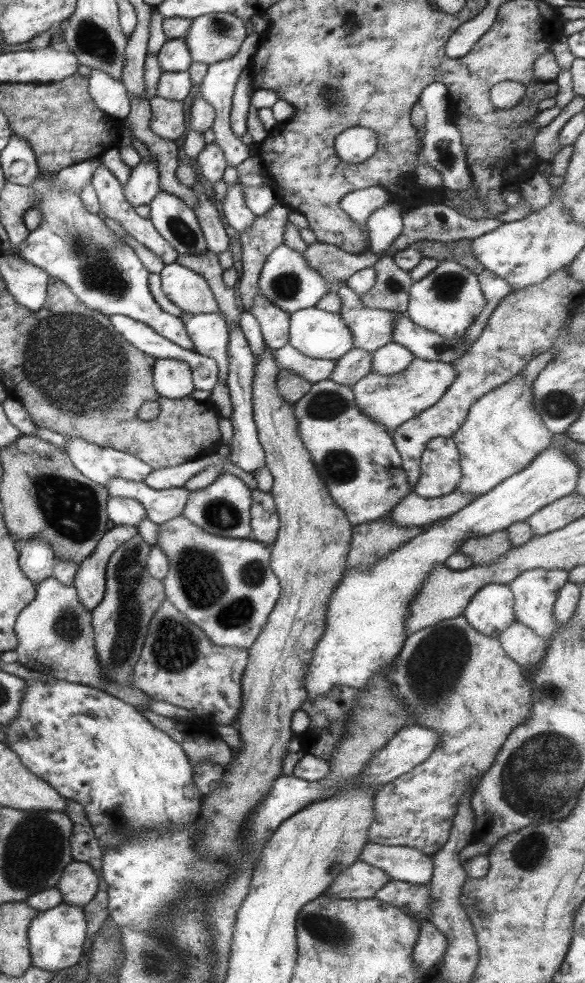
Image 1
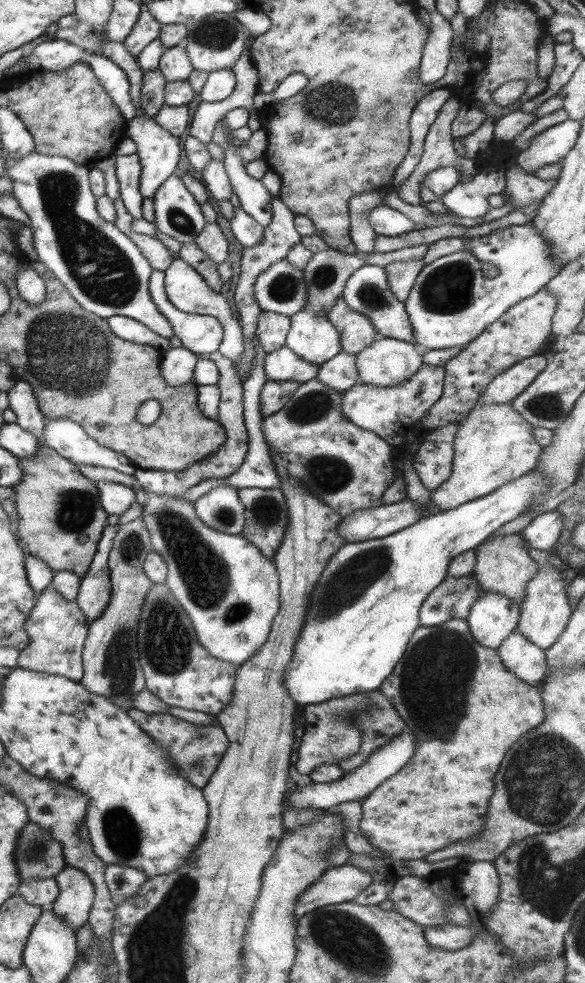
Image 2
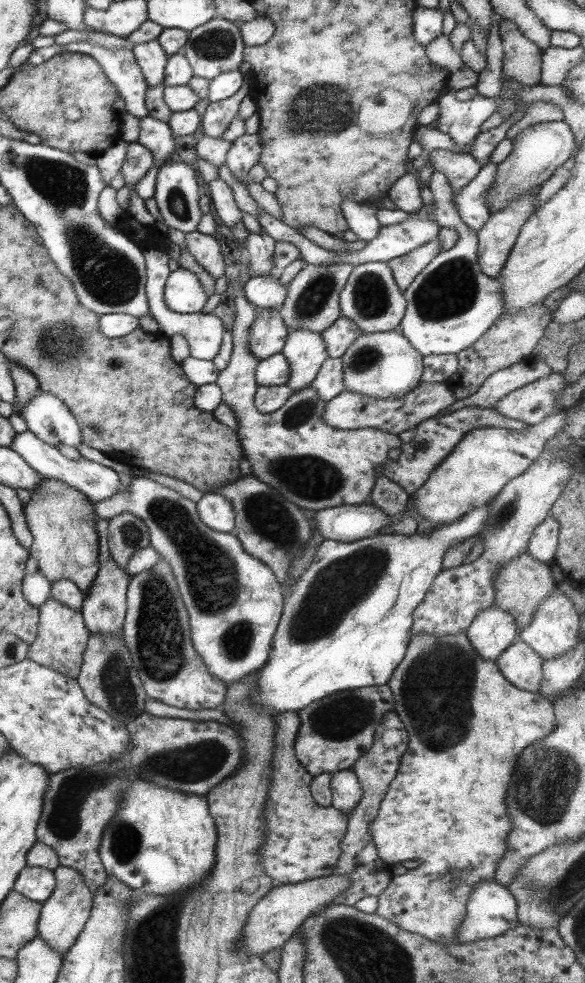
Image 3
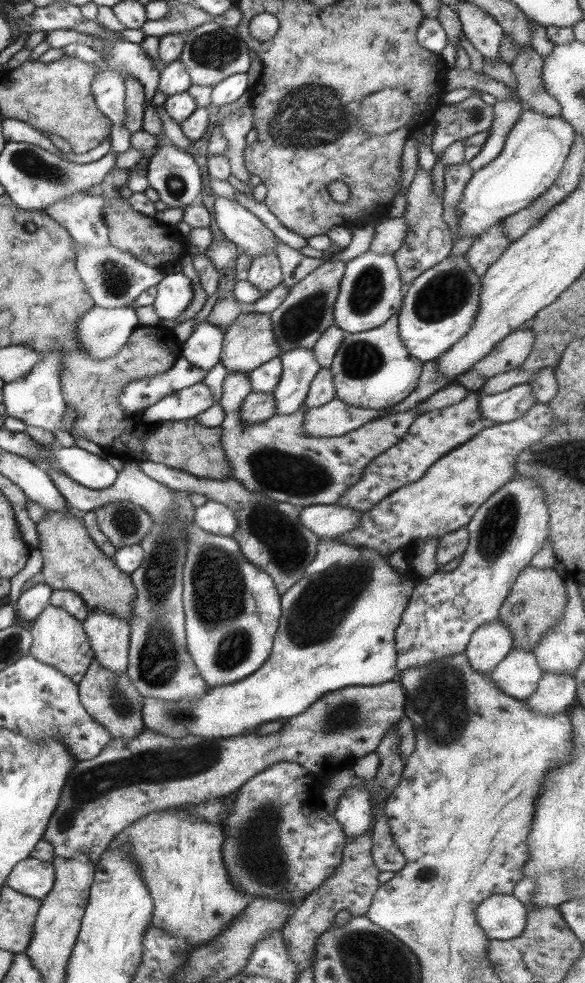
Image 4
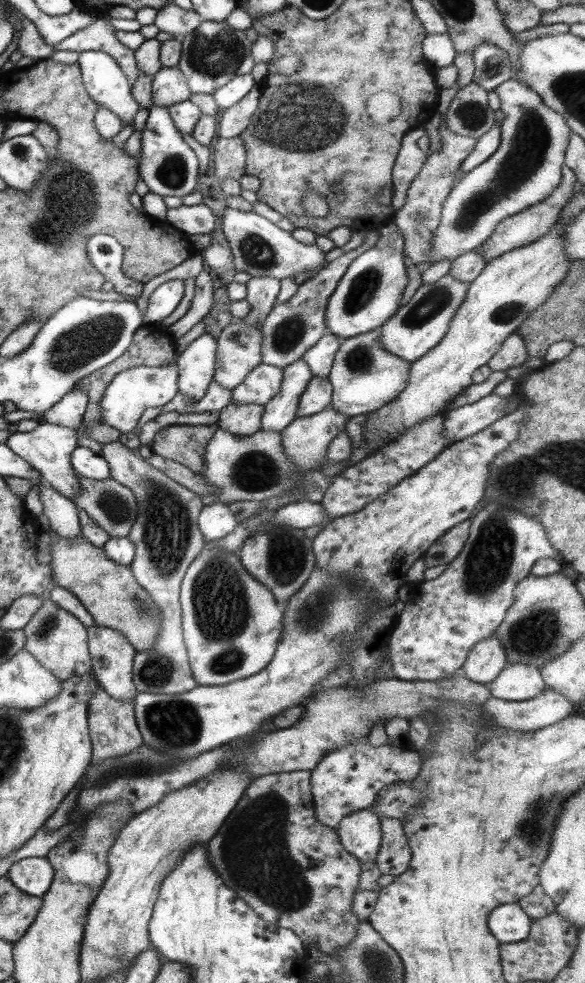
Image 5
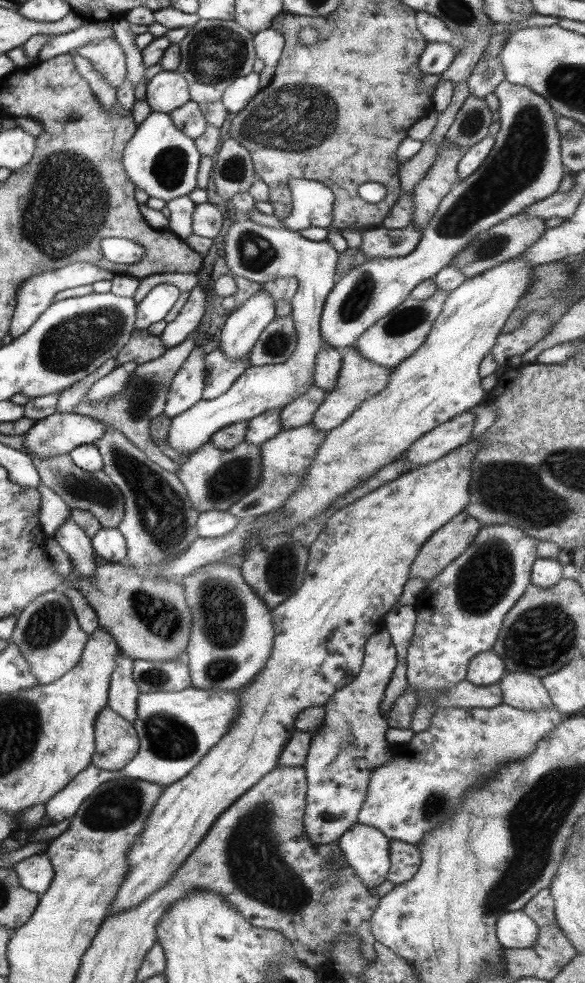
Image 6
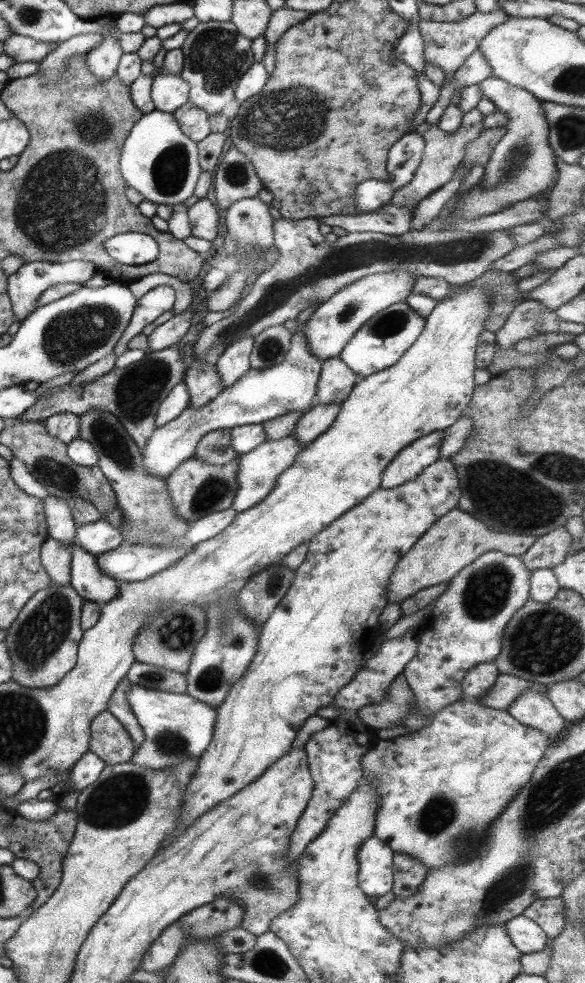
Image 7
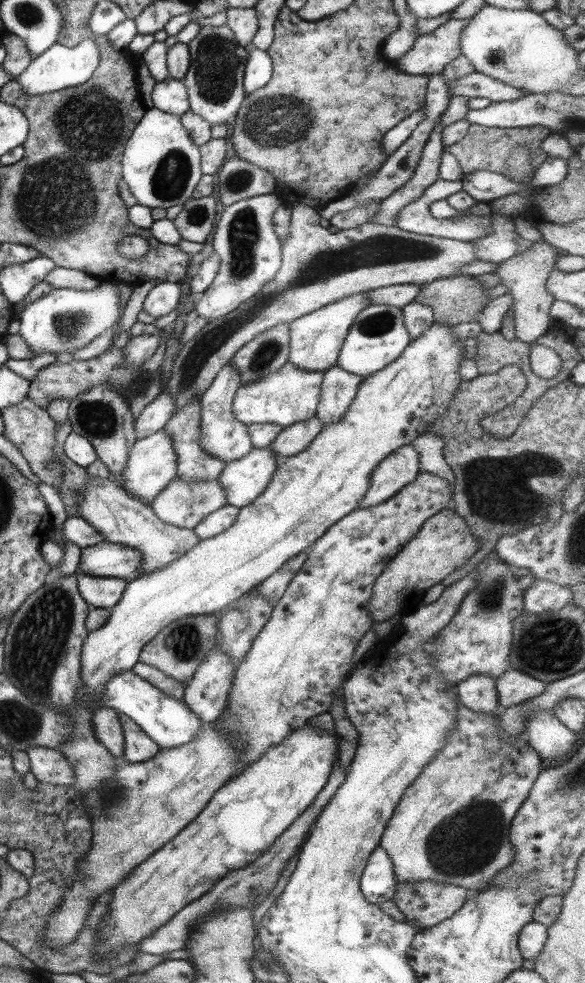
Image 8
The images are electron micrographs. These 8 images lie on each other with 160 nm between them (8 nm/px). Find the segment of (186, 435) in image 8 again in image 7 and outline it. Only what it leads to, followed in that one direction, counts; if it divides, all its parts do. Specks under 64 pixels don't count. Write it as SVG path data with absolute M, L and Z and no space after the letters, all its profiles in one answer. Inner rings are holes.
M193 365L184 372L183 382L189 393L187 408L209 404L224 389L215 365ZM220 429L209 432L199 438L199 443L193 453L194 459L201 459L205 464L211 466L223 466L236 455L231 446L231 436L229 429Z

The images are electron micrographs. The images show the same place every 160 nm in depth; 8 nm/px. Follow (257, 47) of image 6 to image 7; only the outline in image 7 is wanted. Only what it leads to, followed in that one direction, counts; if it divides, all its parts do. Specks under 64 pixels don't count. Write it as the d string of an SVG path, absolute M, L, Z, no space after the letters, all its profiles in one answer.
M283 5L281 8L274 10L267 23L265 32L262 34L266 47L262 59L263 67L267 71L267 76L273 73L275 65L275 47L281 35L294 24L301 22L310 15L309 12L302 10L293 10Z

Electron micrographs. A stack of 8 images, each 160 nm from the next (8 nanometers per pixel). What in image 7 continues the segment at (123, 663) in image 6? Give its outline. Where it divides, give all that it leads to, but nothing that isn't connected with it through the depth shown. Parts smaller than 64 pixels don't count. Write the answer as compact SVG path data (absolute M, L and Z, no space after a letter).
M121 678L121 682L117 682L117 686L111 693L106 710L109 711L127 731L127 734L132 738L136 748L141 744L144 734L137 722L136 716L130 709L129 703L126 699L126 692L130 688L130 683L127 678Z

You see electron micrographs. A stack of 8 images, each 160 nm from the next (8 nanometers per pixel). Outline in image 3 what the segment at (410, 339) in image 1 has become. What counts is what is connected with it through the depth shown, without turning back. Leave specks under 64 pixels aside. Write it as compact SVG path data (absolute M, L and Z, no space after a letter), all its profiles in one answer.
M366 262L358 264L347 277L339 295L340 314L354 322L363 333L396 331L400 334L406 302L395 284L392 272L386 262Z

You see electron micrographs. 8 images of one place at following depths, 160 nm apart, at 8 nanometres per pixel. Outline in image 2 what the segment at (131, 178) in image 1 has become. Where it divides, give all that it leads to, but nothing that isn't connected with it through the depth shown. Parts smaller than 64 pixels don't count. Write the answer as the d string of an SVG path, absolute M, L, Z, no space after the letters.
M131 118L126 121L126 136L129 137L136 144L136 156L138 157L138 165L140 166L140 175L138 180L138 191L140 196L145 198L152 198L155 191L161 183L171 175L179 160L178 137L165 132L156 122L151 118L136 119Z

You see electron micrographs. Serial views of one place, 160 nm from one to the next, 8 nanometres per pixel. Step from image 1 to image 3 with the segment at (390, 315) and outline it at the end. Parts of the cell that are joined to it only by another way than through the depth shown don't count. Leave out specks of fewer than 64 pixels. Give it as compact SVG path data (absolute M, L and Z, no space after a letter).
M341 314L331 326L320 333L325 343L327 356L336 359L340 358L345 350L351 346L351 343L363 332L354 322Z

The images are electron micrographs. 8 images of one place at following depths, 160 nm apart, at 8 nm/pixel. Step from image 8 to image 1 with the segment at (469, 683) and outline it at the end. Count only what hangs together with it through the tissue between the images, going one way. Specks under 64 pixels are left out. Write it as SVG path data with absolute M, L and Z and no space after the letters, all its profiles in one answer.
M489 583L470 598L461 615L477 632L495 637L515 621L513 605L507 584Z

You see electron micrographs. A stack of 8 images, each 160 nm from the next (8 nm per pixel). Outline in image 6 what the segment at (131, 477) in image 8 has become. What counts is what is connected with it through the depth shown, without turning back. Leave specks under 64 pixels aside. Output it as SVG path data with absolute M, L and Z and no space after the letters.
M239 217L229 225L221 247L223 262L232 276L241 276L259 284L284 276L297 279L296 292L289 301L296 332L296 347L285 362L277 365L250 366L223 394L213 399L202 399L171 419L165 442L169 448L180 453L192 453L225 426L249 422L270 410L281 410L306 392L314 383L314 358L318 348L323 344L320 316L324 300L337 281L335 269L338 253L326 239L311 241L301 237L299 232L283 227L263 226L251 219Z

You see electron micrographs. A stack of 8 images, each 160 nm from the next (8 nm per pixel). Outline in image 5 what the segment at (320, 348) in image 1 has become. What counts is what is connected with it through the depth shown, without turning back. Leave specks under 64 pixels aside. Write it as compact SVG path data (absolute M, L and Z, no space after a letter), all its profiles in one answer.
M297 359L281 369L281 377L279 390L274 398L262 407L259 430L280 432L293 422L299 398L312 377L312 372L303 359Z

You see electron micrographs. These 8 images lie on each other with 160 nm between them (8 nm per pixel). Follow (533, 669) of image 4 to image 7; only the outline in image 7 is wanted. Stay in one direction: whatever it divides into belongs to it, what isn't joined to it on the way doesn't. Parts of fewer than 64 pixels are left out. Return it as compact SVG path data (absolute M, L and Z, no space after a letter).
M522 690L506 708L517 722L539 729L549 740L565 734L566 720L556 711L546 694L536 690Z

